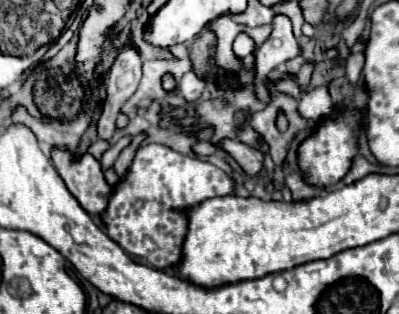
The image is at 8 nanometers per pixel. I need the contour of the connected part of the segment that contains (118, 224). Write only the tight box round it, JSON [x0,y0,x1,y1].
[99,145,235,271]

